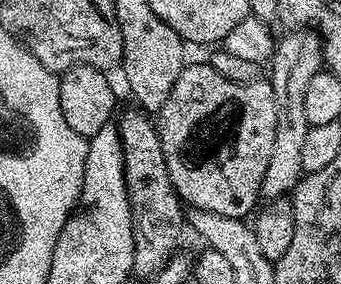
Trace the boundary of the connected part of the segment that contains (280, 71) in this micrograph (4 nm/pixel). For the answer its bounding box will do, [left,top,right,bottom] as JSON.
[260,28,324,200]

